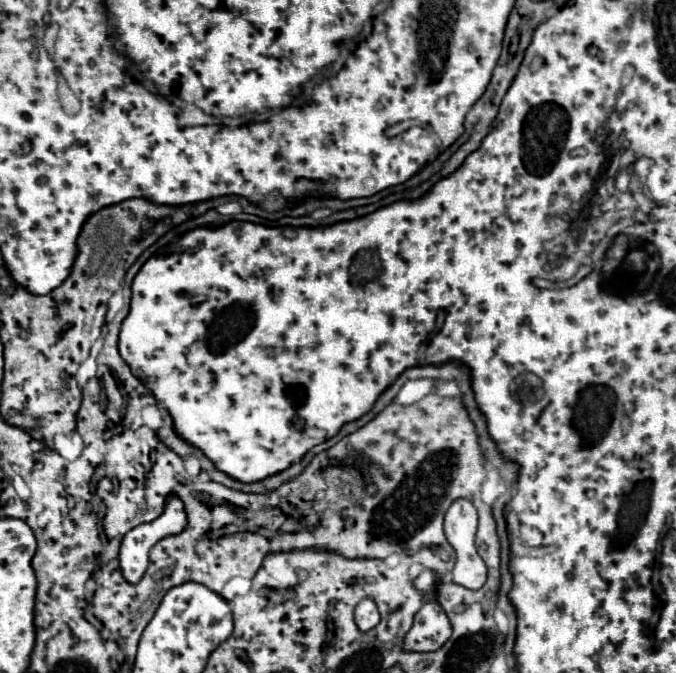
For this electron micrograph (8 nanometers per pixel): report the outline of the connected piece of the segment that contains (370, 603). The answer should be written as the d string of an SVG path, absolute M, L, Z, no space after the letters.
M362 600L362 602L356 606L354 620L356 620L356 626L358 626L362 632L374 628L381 620L375 602L373 600Z

